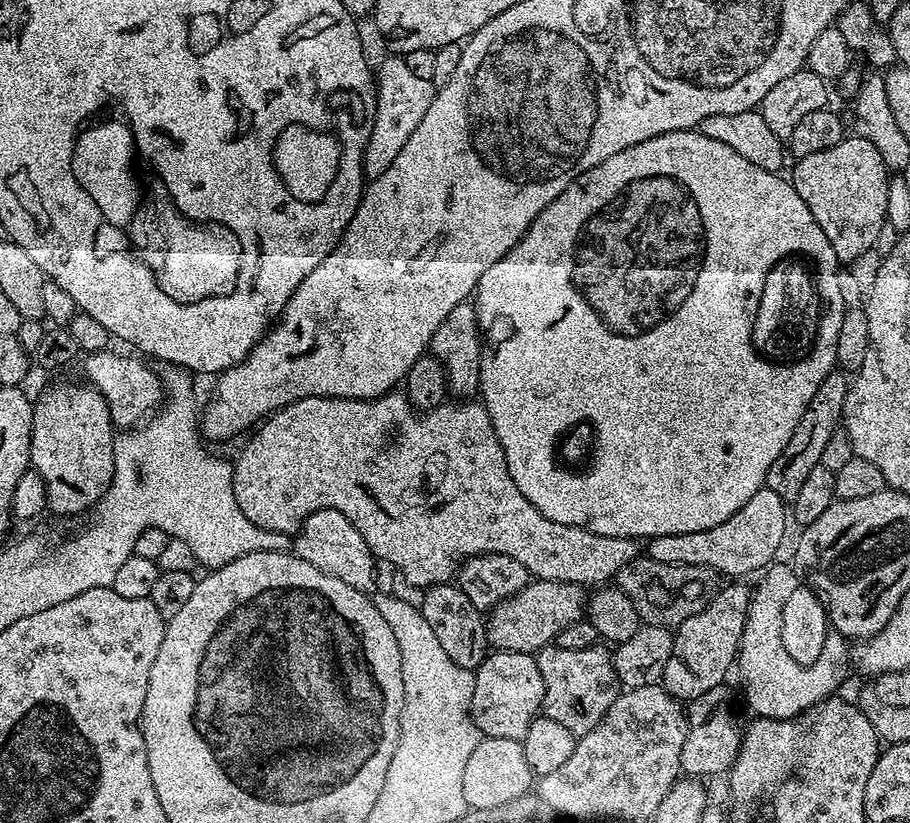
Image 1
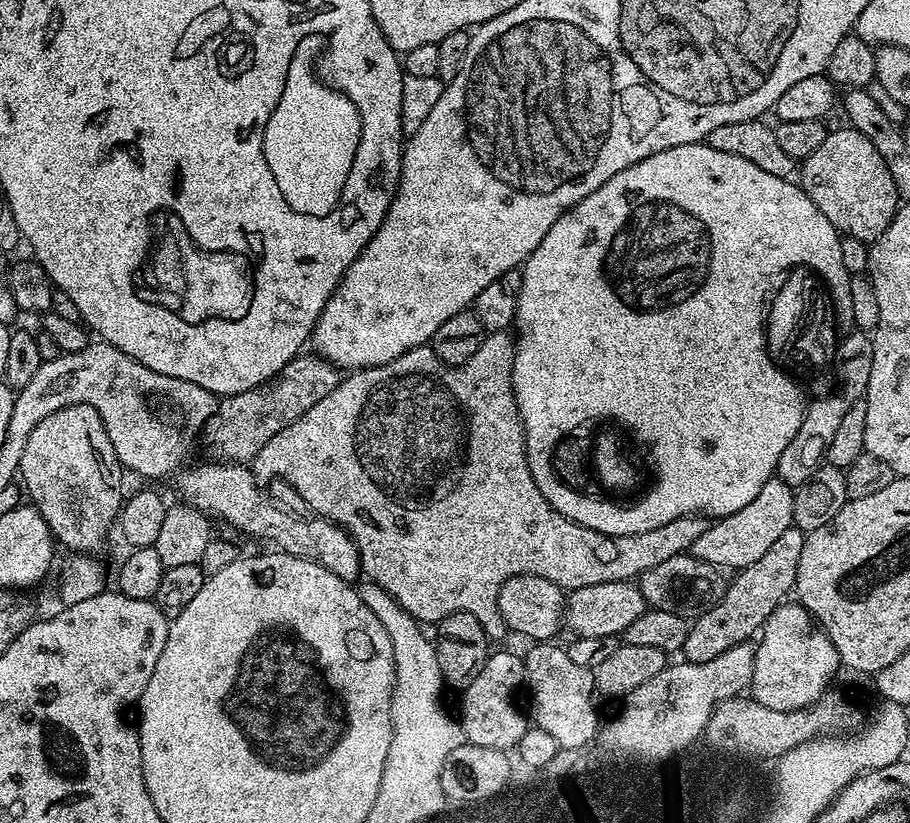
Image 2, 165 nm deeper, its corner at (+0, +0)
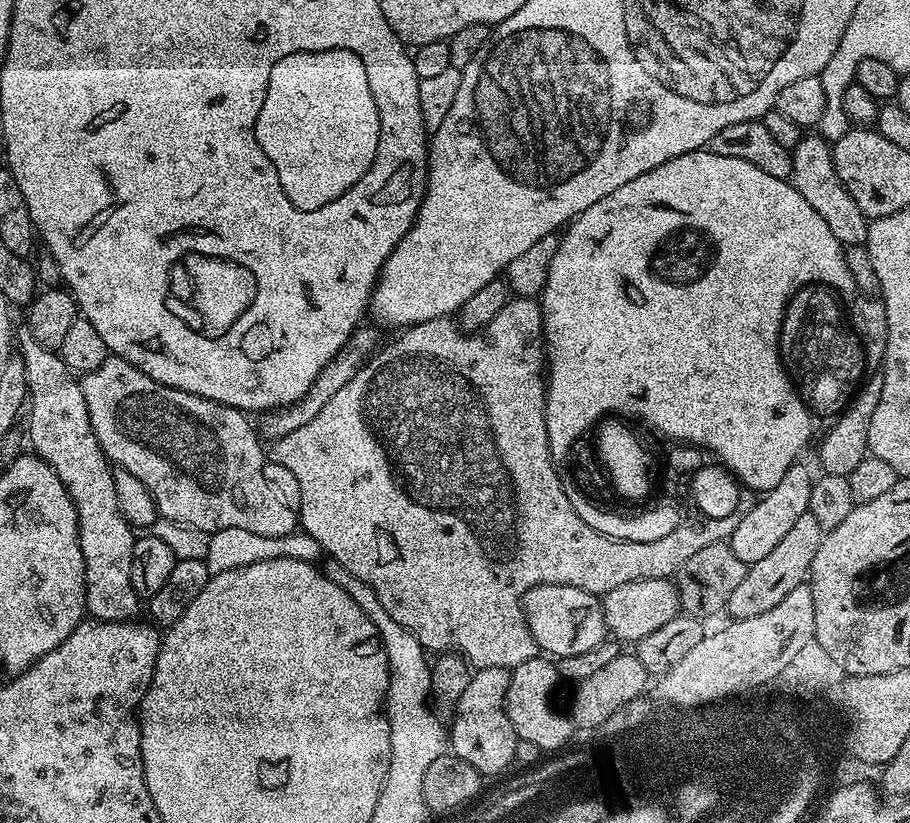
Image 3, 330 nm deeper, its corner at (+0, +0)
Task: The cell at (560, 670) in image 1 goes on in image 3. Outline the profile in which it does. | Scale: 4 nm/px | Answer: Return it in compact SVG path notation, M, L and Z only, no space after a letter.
M537 654L534 658L511 669L506 707L510 722L516 731L516 738L534 742L534 746L538 746L544 754L548 752L556 754L567 749L574 736L574 725L569 713L560 712L559 706L556 705L556 691L560 687L562 687L560 671L556 669L551 659L543 655Z

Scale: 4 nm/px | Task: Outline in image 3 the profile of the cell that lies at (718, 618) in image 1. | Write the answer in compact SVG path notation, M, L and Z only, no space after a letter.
M808 511L794 522L794 530L766 554L766 558L748 565L746 578L742 578L742 583L730 594L726 605L726 612L732 620L745 620L754 618L758 614L766 614L766 610L774 610L790 590L797 588L799 584L805 583L809 579L814 554L818 554L818 546L824 540L825 529L818 526L818 518Z

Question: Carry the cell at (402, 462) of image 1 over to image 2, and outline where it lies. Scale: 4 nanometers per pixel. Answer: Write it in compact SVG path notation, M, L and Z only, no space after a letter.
M490 332L485 335L480 349L464 364L446 365L434 354L431 346L415 348L394 362L362 368L345 375L326 398L319 399L310 410L307 410L296 421L291 422L284 430L279 430L270 442L250 464L257 481L285 480L302 499L308 503L307 511L325 520L331 520L345 528L356 548L360 551L360 571L382 590L386 590L414 617L428 626L435 626L450 614L469 612L482 622L482 630L489 641L496 642L506 635L504 619L498 610L498 594L502 586L515 576L541 576L554 582L560 588L571 590L582 586L598 586L598 582L618 582L619 580L635 581L646 570L666 562L666 558L683 556L693 546L696 539L706 531L709 521L703 516L683 516L674 518L674 522L666 522L666 526L658 526L658 530L646 530L646 534L633 536L607 536L601 532L590 530L586 526L578 526L570 518L558 514L546 498L542 498L542 490L534 486L534 478L530 474L530 466L526 458L524 445L524 427L518 414L518 406L512 389L512 367L516 346L508 332Z

